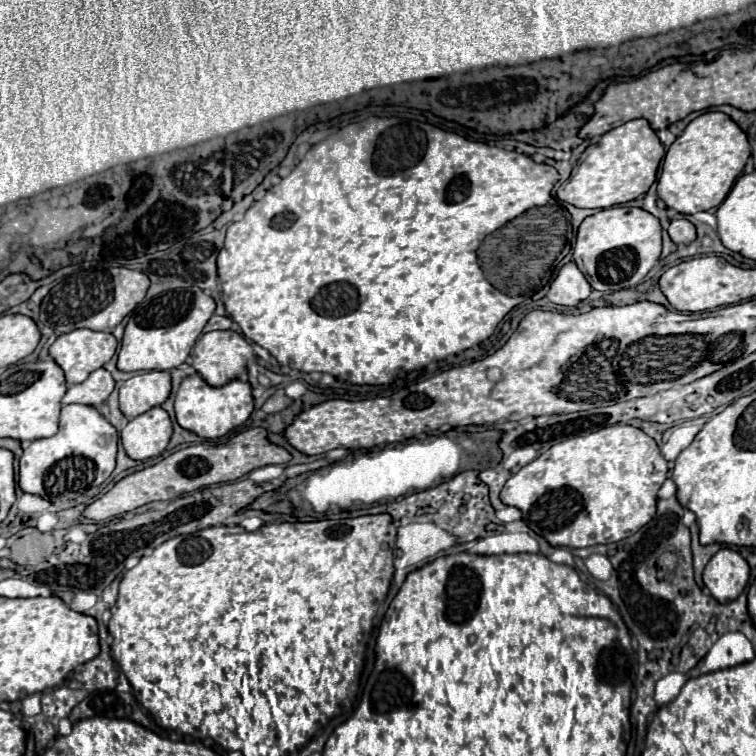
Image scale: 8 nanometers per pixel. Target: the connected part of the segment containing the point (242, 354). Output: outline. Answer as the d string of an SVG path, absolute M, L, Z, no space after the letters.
M221 330L203 334L193 352L191 366L213 388L241 378L249 360L253 360L253 346L237 332Z

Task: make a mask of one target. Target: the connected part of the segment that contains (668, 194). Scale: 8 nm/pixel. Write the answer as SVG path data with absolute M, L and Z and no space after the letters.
M705 112L695 118L667 150L657 180L657 194L667 208L685 216L717 208L743 172L749 156L751 146L747 136L729 116L723 112Z

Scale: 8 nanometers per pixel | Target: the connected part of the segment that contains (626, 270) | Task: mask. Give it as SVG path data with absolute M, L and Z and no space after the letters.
M615 206L585 218L577 232L573 262L581 268L593 290L611 294L637 286L661 254L661 224L641 208Z

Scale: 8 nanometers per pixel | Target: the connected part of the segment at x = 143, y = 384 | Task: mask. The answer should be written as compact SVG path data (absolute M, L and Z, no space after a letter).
M143 372L129 378L119 388L121 412L131 420L161 406L171 394L171 374L169 372Z

